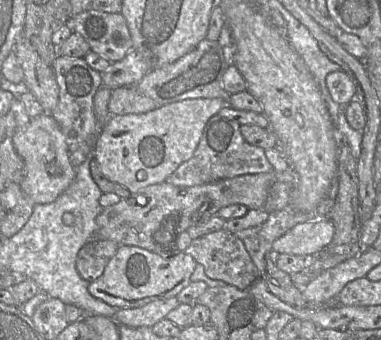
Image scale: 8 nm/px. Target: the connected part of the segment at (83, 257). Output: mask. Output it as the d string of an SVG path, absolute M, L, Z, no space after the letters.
M108 240L88 242L77 255L76 269L79 275L90 283L97 280L118 248L116 243Z

